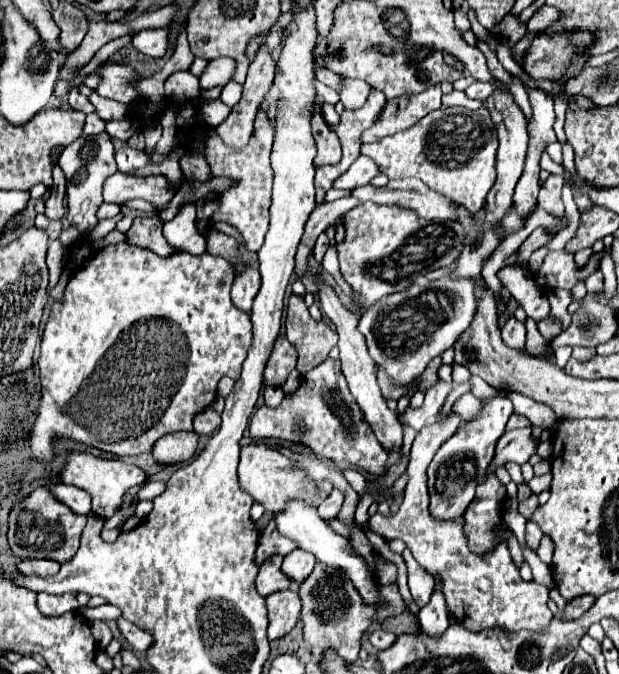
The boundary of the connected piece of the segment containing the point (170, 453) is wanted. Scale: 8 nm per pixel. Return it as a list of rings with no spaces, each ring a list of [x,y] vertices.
[[[173,432],[159,438],[153,446],[153,458],[159,464],[179,464],[187,462],[197,450],[199,436],[195,432]]]

